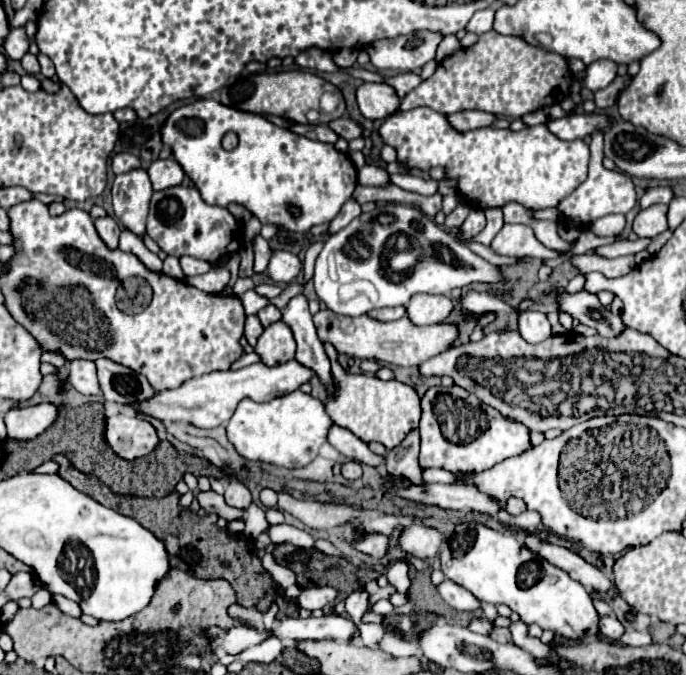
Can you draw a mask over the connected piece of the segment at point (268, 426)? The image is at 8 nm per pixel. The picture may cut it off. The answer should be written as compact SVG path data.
M293 391L267 403L243 399L227 423L227 439L235 451L249 461L277 467L305 467L317 457L329 425L333 425L333 421L319 399L305 395L303 391Z

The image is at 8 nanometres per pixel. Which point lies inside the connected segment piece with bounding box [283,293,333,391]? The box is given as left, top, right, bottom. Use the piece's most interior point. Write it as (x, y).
(310, 351)

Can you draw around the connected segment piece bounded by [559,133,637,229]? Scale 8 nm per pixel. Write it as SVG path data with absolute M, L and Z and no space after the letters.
M601 133L593 135L593 141L590 145L590 161L589 161L589 177L585 183L581 183L565 201L561 201L559 211L565 217L565 221L571 227L581 227L581 225L589 225L599 217L605 217L609 213L627 213L635 207L637 203L637 195L635 195L635 187L633 181L627 173L621 171L609 171L603 167L604 154L604 138Z

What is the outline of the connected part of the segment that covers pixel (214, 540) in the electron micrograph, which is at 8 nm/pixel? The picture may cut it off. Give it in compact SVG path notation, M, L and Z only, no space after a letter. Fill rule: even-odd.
M55 455L53 461L57 461L61 465L61 469L59 469L61 477L65 477L75 489L81 489L83 493L91 495L95 501L135 519L145 529L149 529L159 541L163 541L165 549L169 553L169 563L173 569L187 571L199 579L227 579L227 581L231 581L231 585L237 591L239 605L243 605L243 607L253 607L265 595L265 591L269 591L273 579L263 569L261 559L255 557L253 541L247 545L241 539L233 539L227 533L219 533L219 529L215 527L215 517L213 519L211 519L211 515L199 517L193 511L181 507L179 505L181 495L177 491L173 491L161 499L157 499L157 497L151 497L151 499L121 497L121 495L111 493L109 487L103 485L97 477L77 471L65 455ZM225 563L229 563L229 565L225 565Z

